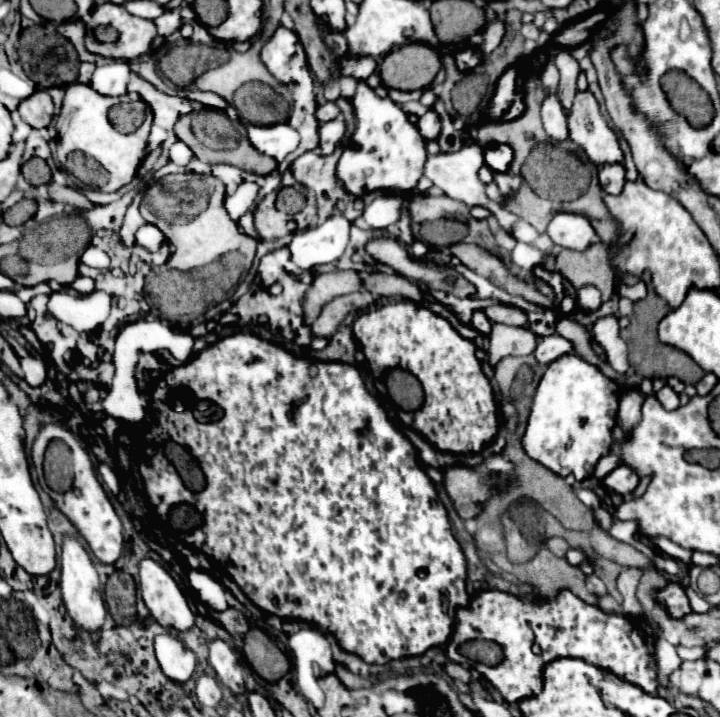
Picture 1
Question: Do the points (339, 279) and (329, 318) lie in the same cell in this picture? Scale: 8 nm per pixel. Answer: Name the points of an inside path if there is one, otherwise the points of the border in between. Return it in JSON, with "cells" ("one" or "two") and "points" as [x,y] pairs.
{"cells":"two","points":[[309,325],[312,325],[314,320],[318,318],[324,304],[333,300],[336,296],[345,296],[352,292],[358,292],[363,287]]}

